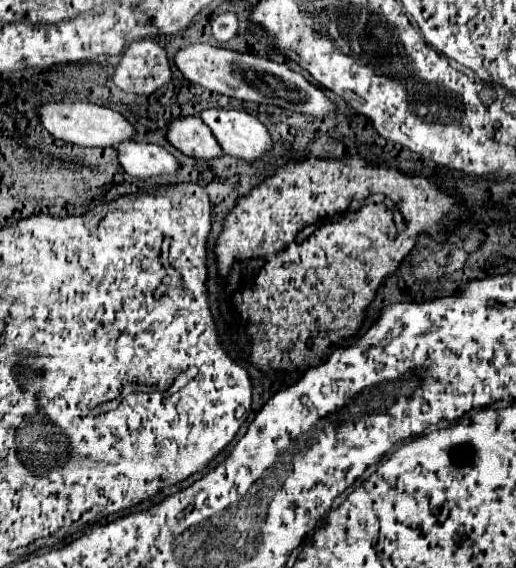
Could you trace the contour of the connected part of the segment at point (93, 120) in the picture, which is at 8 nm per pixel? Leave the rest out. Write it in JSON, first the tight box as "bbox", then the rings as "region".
{"bbox":[36,101,134,147],"region":[[[48,101],[36,107],[36,115],[40,125],[56,139],[74,143],[74,145],[86,145],[86,147],[116,147],[120,141],[132,139],[134,127],[116,111],[86,103],[86,101],[76,101],[76,103],[66,103],[66,101]]]}

